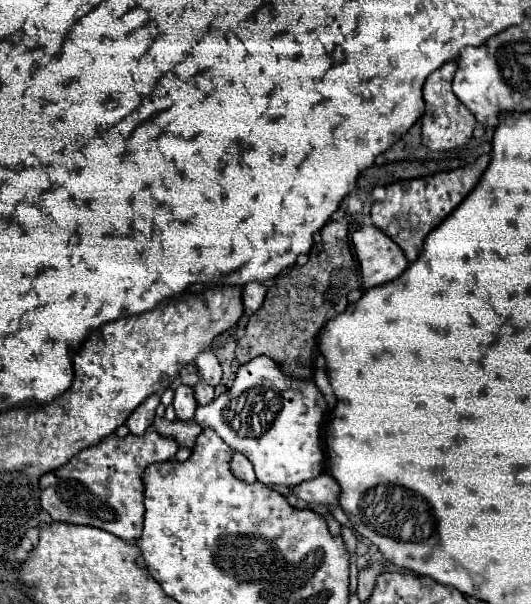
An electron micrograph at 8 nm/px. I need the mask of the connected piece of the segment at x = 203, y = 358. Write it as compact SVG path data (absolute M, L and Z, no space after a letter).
M212 349L200 353L194 363L196 363L198 373L202 375L202 379L204 379L206 383L210 383L212 387L216 387L216 385L220 383L220 379L222 379L222 367L220 367L218 357L214 355Z

